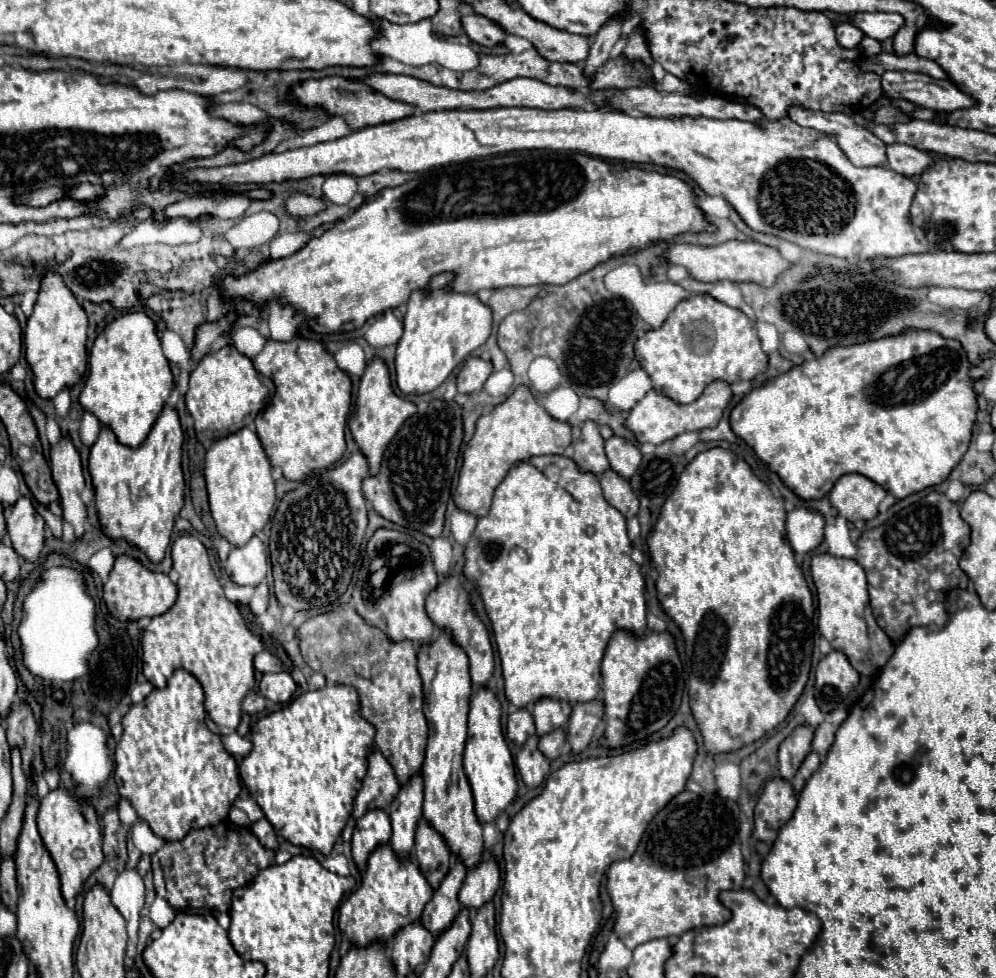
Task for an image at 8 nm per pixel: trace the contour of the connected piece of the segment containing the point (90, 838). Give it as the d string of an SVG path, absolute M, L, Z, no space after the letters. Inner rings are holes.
M54 789L44 799L40 799L38 831L44 841L44 847L48 849L50 857L58 869L62 897L64 897L64 901L70 901L82 891L84 881L104 861L98 815L90 805L82 805L70 791Z

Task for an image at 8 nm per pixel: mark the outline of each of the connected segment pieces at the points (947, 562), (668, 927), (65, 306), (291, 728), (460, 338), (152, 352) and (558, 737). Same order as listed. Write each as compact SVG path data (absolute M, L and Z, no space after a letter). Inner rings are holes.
M930 491L924 499L910 505L900 515L894 515L884 525L860 535L856 563L866 571L870 605L876 623L892 641L900 641L912 627L946 625L948 613L944 603L940 603L942 593L932 591L926 581L932 571L940 569L946 577L956 579L948 581L950 589L964 589L968 577L958 567L958 559L968 543L970 527L960 517L958 505L936 491Z
M682 791L676 795L648 825L636 853L630 859L622 859L610 865L608 869L608 893L616 909L616 925L620 941L634 949L640 943L658 937L680 937L688 929L696 927L724 925L732 913L726 909L718 895L728 889L742 889L744 883L744 859L740 851L738 821L740 807L732 799L724 799L718 793L690 793Z
M48 273L38 291L38 301L26 323L24 343L26 343L26 361L34 375L34 391L42 399L54 399L56 393L76 385L88 369L86 353L86 329L88 317L84 309L76 303L76 297L56 273Z
M326 685L326 687L316 689L316 691L306 691L300 697L296 697L294 701L290 701L288 707L284 707L284 709L280 709L276 713L270 713L270 715L262 717L256 723L256 727L252 731L252 737L250 737L254 747L252 747L250 755L246 755L240 761L238 765L239 775L244 786L248 787L252 799L262 807L266 819L274 825L278 835L282 835L286 841L290 841L294 845L302 845L306 849L316 849L316 851L320 851L324 855L330 855L334 843L338 841L338 837L340 837L340 833L342 833L342 829L344 829L344 825L346 825L346 821L348 821L348 817L352 813L354 797L362 787L362 779L364 779L366 769L368 769L368 759L366 757L374 751L374 733L376 733L376 729L366 719L362 719L362 715L360 715L360 699L358 699L358 691L354 687L348 687L348 685Z
M450 273L432 279L428 291L414 291L406 303L404 335L396 347L396 383L404 395L424 395L444 383L444 379L480 345L492 331L492 311L476 295L452 293Z
M128 313L112 321L94 341L90 351L90 375L86 377L78 401L84 411L110 427L122 445L134 449L148 437L172 389L174 377L162 353L156 325L144 313Z
M560 729L560 731L552 731L552 733L540 737L540 741L538 741L538 749L552 761L552 759L556 759L556 757L560 755L560 749L562 749L564 741L566 741L564 729Z

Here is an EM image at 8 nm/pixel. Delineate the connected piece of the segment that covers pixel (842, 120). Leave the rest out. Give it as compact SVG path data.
M792 105L788 109L788 117L798 123L800 127L810 127L816 129L828 137L832 137L836 141L836 145L844 151L844 155L858 167L872 167L872 165L886 165L884 163L884 143L880 143L880 139L876 139L870 131L864 131L862 125L854 123L852 115L844 115L844 113L824 113L824 111L812 111L806 109L802 105Z

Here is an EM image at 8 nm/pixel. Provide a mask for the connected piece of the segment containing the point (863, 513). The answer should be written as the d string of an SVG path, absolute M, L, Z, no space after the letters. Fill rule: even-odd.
M858 473L842 475L828 495L832 507L836 507L838 513L850 523L858 519L868 521L876 517L878 505L884 497L886 491L878 483Z

